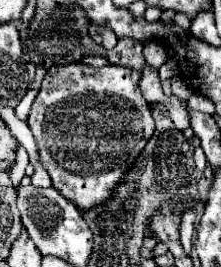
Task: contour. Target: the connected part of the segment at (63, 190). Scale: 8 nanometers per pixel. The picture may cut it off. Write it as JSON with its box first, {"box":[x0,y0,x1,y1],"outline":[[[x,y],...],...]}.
{"box":[28,63,154,211],"outline":[[[84,63],[52,67],[42,79],[42,87],[28,115],[28,127],[36,139],[40,163],[50,173],[52,187],[82,211],[104,205],[114,197],[118,185],[154,133],[154,119],[148,109],[148,101],[140,93],[138,81],[140,71],[120,65],[98,69]]]}

